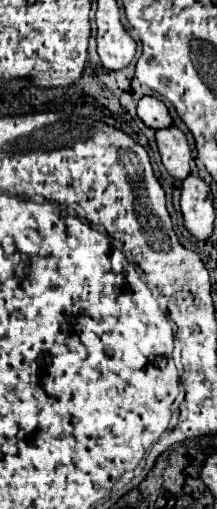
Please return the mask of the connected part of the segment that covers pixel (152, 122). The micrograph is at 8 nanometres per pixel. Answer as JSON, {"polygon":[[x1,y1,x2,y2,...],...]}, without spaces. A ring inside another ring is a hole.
{"polygon":[[149,95,141,97,137,103,137,115,151,129,163,129,163,127,171,125,169,111,167,111,165,103,159,101,157,97,149,97]]}

